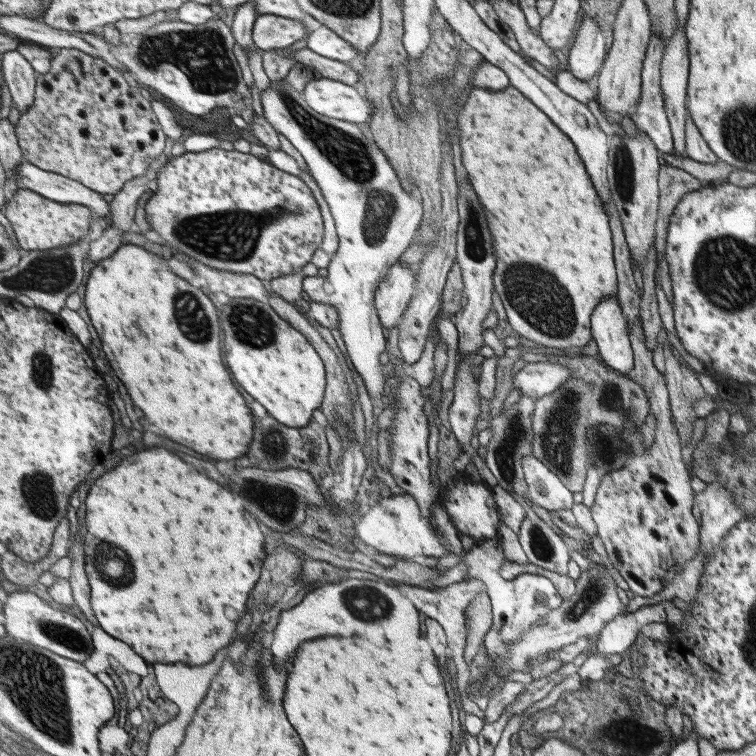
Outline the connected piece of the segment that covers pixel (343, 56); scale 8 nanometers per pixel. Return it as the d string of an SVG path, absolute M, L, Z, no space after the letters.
M323 24L307 34L305 47L319 56L345 64L358 55L357 50Z

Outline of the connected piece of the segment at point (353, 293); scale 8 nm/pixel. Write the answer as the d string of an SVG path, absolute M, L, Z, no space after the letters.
M280 81L272 83L270 88L260 93L264 120L275 132L282 134L301 154L308 172L315 179L331 216L339 240L337 250L330 256L326 272L321 275L306 276L301 281L301 288L311 301L327 303L338 312L338 328L345 345L345 352L357 374L361 377L366 392L370 397L379 399L383 396L383 376L379 370L379 352L385 346L381 336L381 326L377 322L373 308L373 292L377 292L383 278L390 270L387 264L395 262L411 243L415 228L421 222L421 197L419 192L410 186L410 192L402 185L397 170L387 160L382 149L374 140L365 124L354 124L343 120L321 116L314 112L304 101L302 93L295 91L291 85Z

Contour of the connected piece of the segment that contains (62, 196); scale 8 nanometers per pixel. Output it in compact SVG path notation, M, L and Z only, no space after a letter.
M27 162L17 168L15 178L20 189L37 192L58 203L83 204L101 218L111 217L111 203L103 198L103 194L68 176L43 170Z

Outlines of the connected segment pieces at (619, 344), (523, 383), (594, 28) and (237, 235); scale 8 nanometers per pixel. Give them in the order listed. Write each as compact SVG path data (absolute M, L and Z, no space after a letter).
M605 296L591 311L589 330L597 353L609 368L621 373L628 373L633 367L626 324L615 296Z
M541 361L525 364L525 367L514 374L512 384L520 390L521 395L535 400L557 391L569 376L567 367L559 363Z
M587 15L579 19L575 39L569 48L569 73L589 84L606 57L604 35L595 19Z
M219 147L198 153L185 152L177 157L169 157L169 161L159 170L157 179L158 191L154 196L151 196L145 205L146 219L150 224L150 228L153 228L165 240L165 244L167 242L167 246L175 250L175 252L179 250L180 255L184 255L181 258L189 256L189 258L203 262L203 264L213 268L251 274L263 282L268 282L281 275L293 273L293 271L297 271L297 269L309 262L313 250L319 246L321 239L323 239L321 216L319 216L317 204L315 204L315 200L311 196L311 190L299 178L271 166L265 159L257 158L250 153L239 152L235 148L232 151L227 151Z

